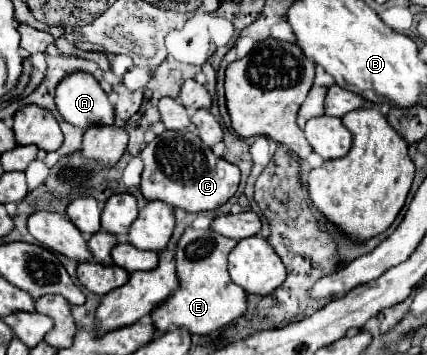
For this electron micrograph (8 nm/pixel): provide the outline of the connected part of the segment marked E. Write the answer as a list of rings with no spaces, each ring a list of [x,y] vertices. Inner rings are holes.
[[[193,227],[185,229],[175,251],[177,277],[181,287],[173,297],[169,297],[151,313],[153,325],[159,333],[167,331],[167,325],[175,325],[187,329],[189,333],[209,335],[245,313],[247,293],[231,281],[227,269],[227,255],[235,247],[235,243],[237,243],[235,239],[227,239],[209,229],[207,231],[195,231]]]

